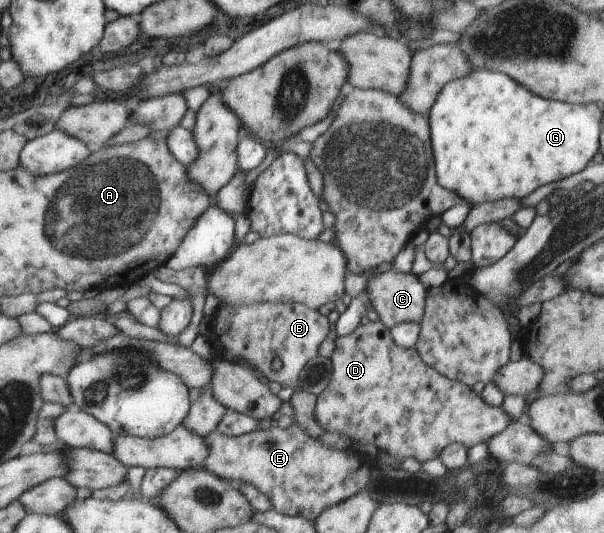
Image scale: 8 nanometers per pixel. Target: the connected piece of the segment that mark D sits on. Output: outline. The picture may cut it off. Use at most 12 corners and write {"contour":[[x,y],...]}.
{"contour":[[382,323],[338,336],[314,419],[396,463],[516,418]]}

